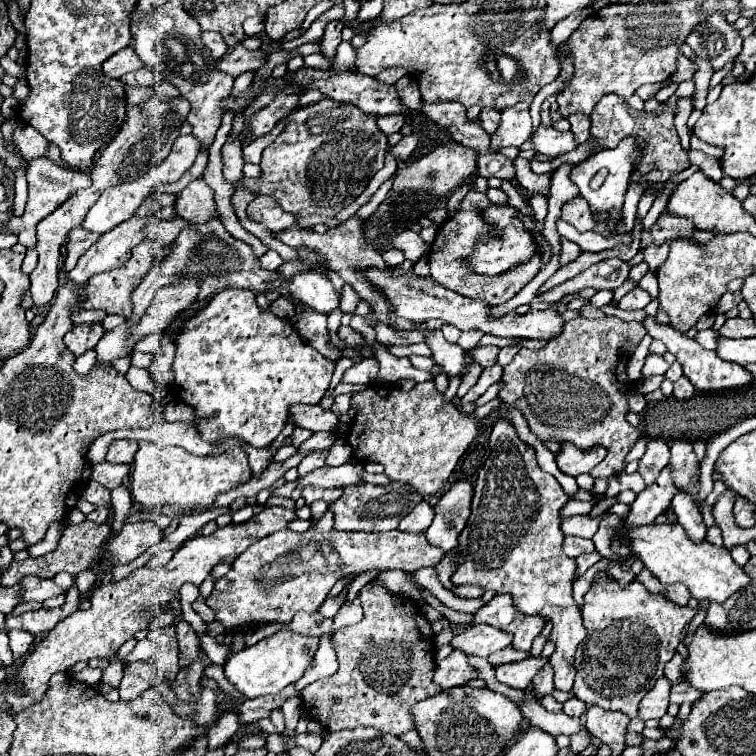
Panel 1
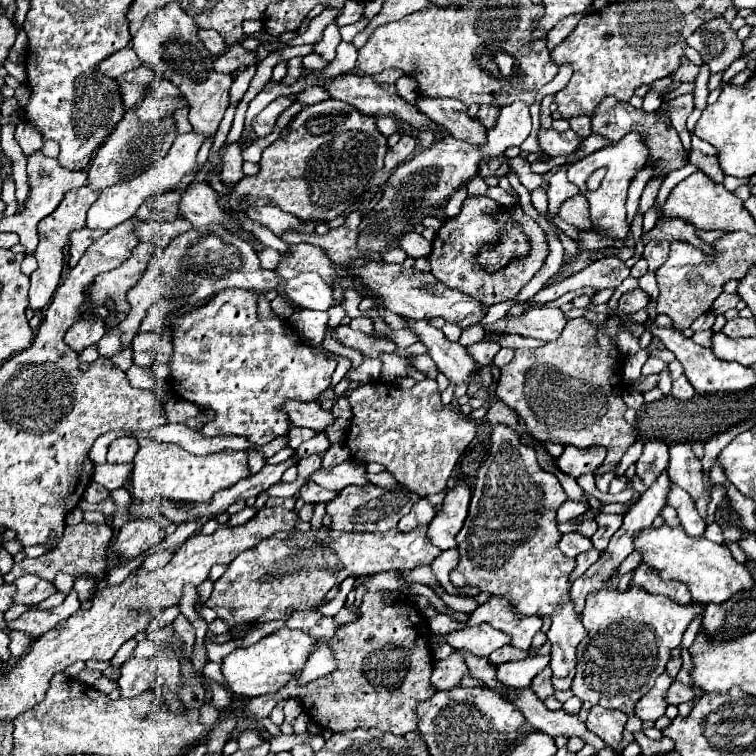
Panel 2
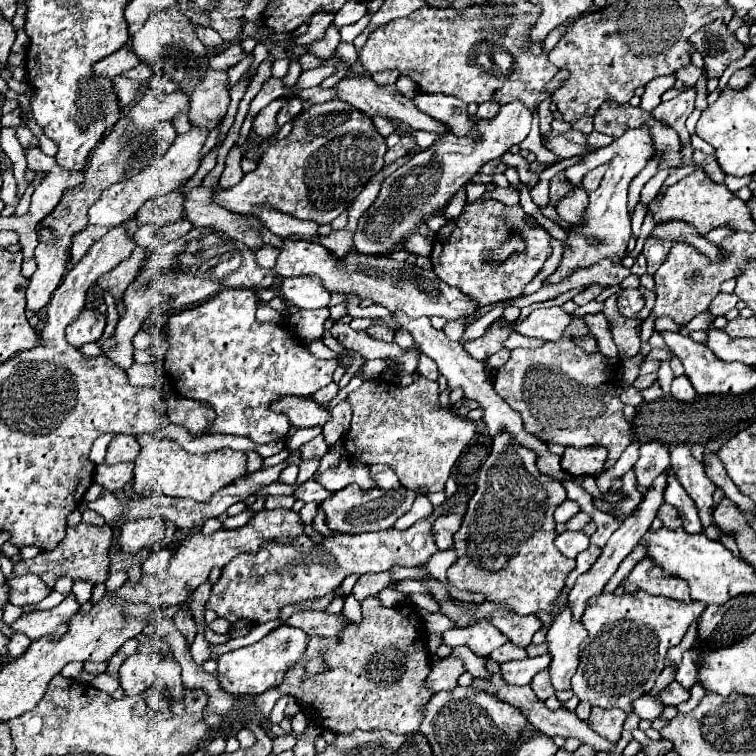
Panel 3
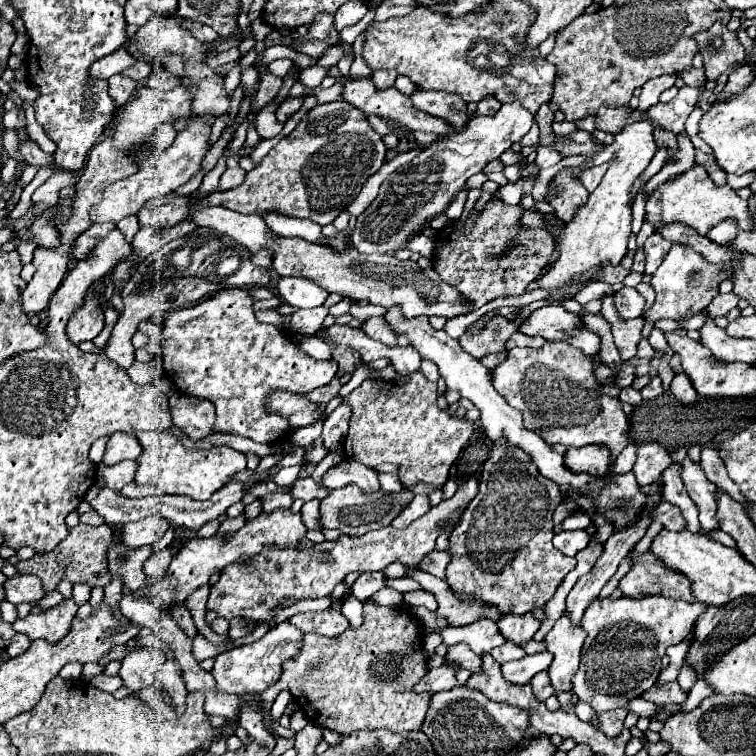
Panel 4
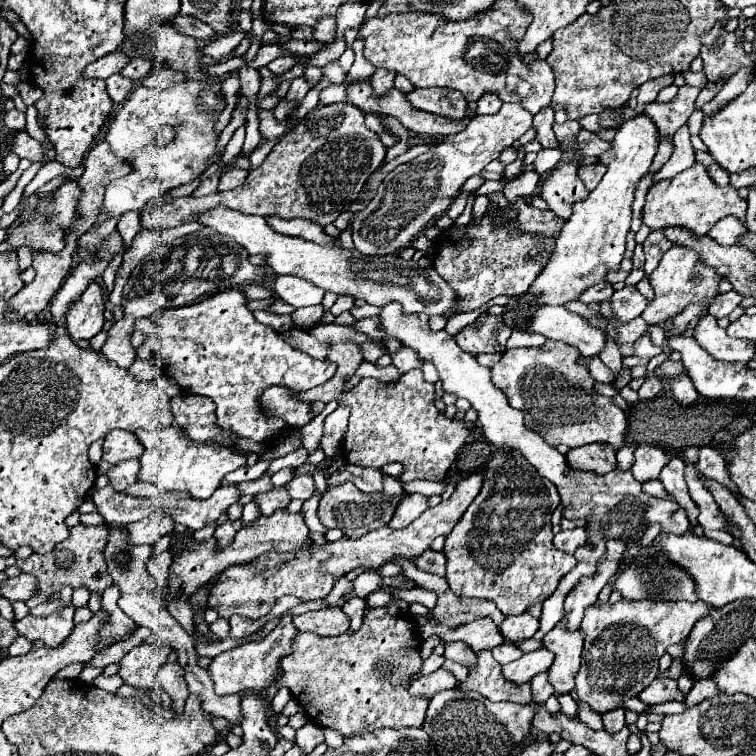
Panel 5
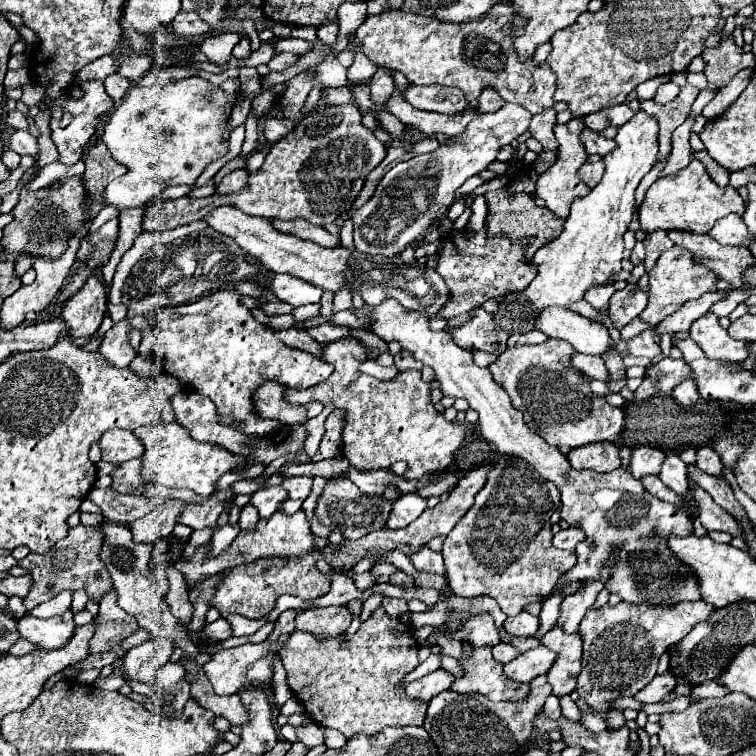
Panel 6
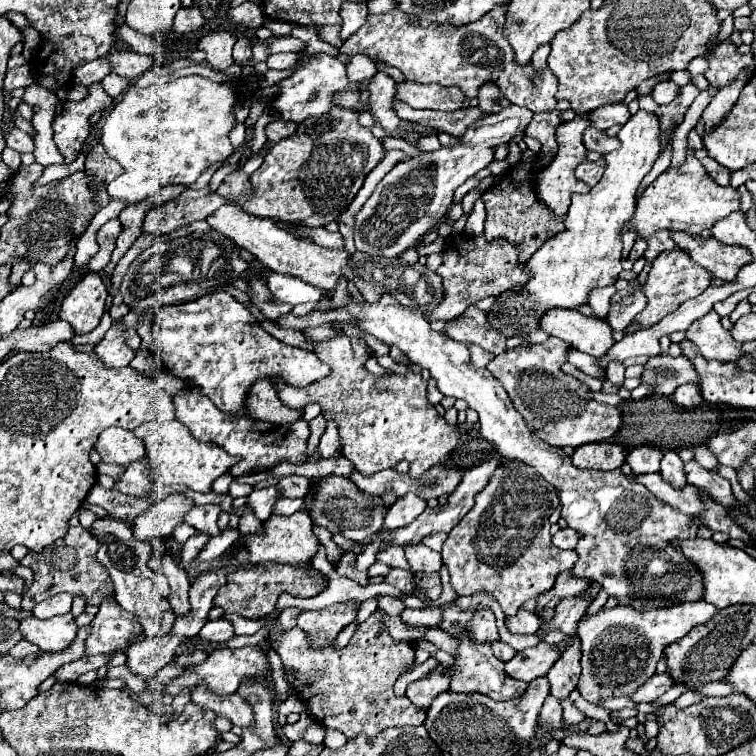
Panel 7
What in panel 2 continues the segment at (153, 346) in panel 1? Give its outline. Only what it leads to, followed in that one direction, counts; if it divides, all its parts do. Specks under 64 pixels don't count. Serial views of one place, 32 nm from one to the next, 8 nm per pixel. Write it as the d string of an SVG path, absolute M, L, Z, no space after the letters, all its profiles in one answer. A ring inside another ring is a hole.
M141 333L136 335L132 340L133 351L151 350L155 342L154 333Z

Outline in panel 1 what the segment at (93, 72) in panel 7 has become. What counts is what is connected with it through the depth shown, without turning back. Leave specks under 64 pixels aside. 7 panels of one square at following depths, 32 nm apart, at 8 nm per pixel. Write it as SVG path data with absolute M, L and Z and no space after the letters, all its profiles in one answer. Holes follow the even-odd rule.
M122 48L120 52L116 52L112 58L108 58L104 64L104 72L112 78L122 78L124 74L128 72L134 72L134 70L140 70L144 64L138 60L134 48Z

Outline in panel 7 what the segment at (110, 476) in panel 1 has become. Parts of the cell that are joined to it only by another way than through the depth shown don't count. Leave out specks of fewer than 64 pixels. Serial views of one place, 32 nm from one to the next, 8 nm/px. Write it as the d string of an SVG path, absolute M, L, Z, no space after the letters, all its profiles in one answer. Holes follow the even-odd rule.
M138 460L132 464L124 466L124 474L114 482L114 488L122 494L132 494L132 496L146 496L150 486L152 486L152 478L148 476L148 464L146 460Z

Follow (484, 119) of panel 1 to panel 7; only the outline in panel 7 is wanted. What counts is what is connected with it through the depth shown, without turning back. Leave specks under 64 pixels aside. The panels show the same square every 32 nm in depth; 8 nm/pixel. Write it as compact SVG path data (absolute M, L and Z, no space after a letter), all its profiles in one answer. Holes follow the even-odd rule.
M484 84L480 88L480 94L478 94L478 108L482 112L488 112L488 114L494 114L494 112L500 112L500 108L508 106L510 102L500 94L498 86L496 84Z

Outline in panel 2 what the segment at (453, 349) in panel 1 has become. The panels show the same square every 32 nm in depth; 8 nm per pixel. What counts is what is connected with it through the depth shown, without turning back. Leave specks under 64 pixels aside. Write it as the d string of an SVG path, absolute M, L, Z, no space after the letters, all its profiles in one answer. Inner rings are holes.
M408 320L410 330L414 330L422 342L428 348L428 354L436 362L438 370L446 374L446 378L452 384L462 384L474 368L480 368L472 356L468 356L466 348L462 348L458 342L448 342L442 330L436 330L430 326L428 320Z

